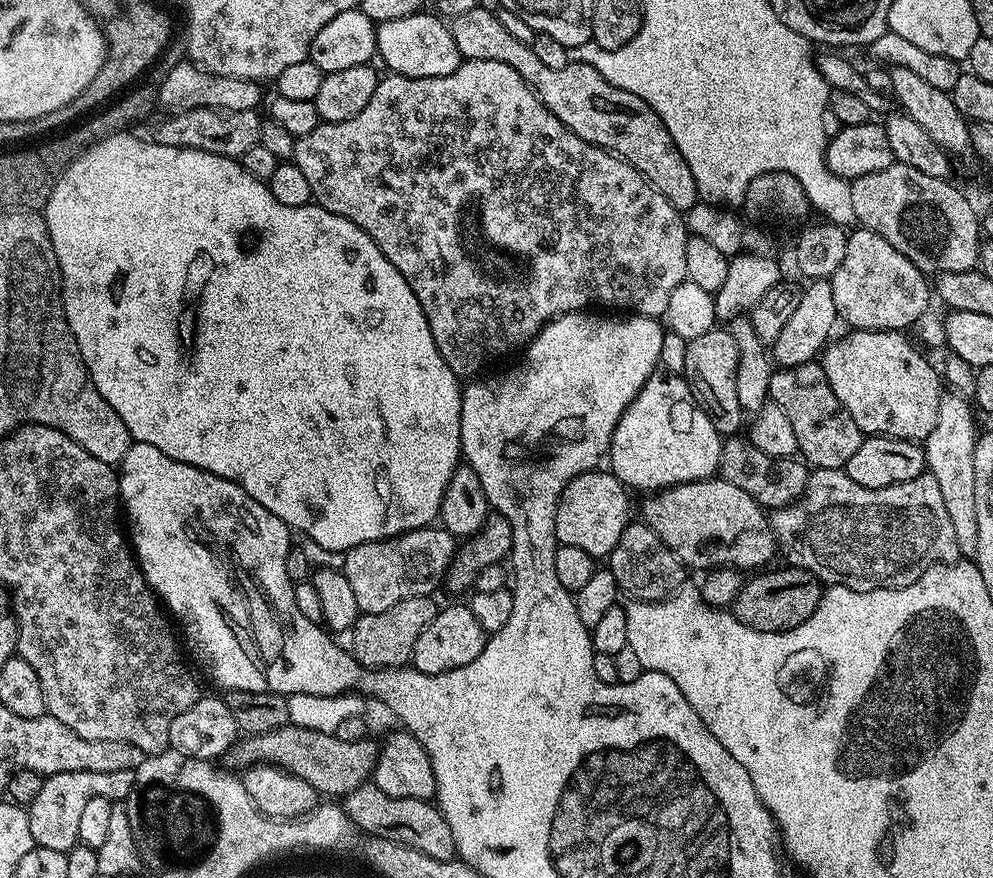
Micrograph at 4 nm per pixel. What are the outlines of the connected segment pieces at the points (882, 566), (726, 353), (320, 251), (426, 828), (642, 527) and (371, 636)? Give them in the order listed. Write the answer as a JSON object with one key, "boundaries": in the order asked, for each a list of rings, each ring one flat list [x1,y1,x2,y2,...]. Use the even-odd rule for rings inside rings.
{"boundaries":[[[817,468,809,471,806,490,800,499,785,508,775,509,770,519,779,555,784,555,791,567,814,574,825,585,841,584,855,592,910,586,926,569,936,564,954,564,961,559,954,526,950,523,950,514,946,514,938,482,927,474,910,482,870,490,858,486,854,478,839,468]],[[715,326,706,334,688,341,686,346,686,366,682,373,692,388,700,409,710,418,714,430,721,437,728,438,740,428,742,409,738,402,738,342,734,342,731,331]],[[128,130,114,133,81,153,58,178,53,192,44,204,42,215,48,227,50,242,54,246,54,254,58,258,60,291,64,293,66,322,78,342,78,350,82,354,84,365,88,367,88,373,98,394,102,394,102,398,106,398,106,402,110,402,110,406,114,406,118,418,122,418,122,422,126,422,126,430,132,435,133,441,138,444,158,446,158,450,162,450,162,454,174,458,178,462,186,462,190,466,201,468,204,472,234,482,242,490,246,490,246,494,250,494,250,498,254,498,254,502,266,506,266,510,270,510,270,514,282,518,282,522,288,525,293,533,301,532,301,537,313,540,326,550,346,553,354,546,362,546,366,542,389,540,392,536,400,536,403,532,413,532,419,528,429,527,440,515,442,496,446,494,450,478,462,460,460,446,462,384,450,370,450,366,446,366,446,362,434,342,434,334,430,334,430,322,426,322,426,314,422,310,418,298,414,298,414,290,410,290,404,275,388,261,386,254,382,254,382,250,378,250,375,242,361,228,354,226,354,222,320,207,315,202,306,206,282,206,274,198,274,194,270,194,267,183,254,178,254,174,250,174,240,165,239,159,210,154,206,150,162,146,151,139,148,139,149,141,139,140,138,137,131,136,131,134,132,132],[251,232,257,232,260,235,260,241,252,249,243,248,240,245,240,239,250,235]],[[369,782,343,797,342,807,349,821,369,832,369,837,405,844,435,860,457,859,454,834,450,834,450,826,435,803,418,798,390,798,390,794,378,790,376,783]],[[629,522,618,538,618,546,606,558,607,567,611,568,616,587,632,600,667,600,679,588,685,587,686,569,684,563,658,538,658,534,647,523]],[[432,596,406,598,406,602,390,606,390,610,361,614,350,629,352,655,365,670,405,667,411,661,414,642,418,642,418,634,422,634,422,630,426,630,426,626,434,622,438,611,438,604,434,601]]]}

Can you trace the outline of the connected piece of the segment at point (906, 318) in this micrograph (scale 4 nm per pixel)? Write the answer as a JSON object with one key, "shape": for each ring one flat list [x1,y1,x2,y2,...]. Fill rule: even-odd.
{"shape":[[863,226,857,227,855,230,848,232,848,241,846,242,846,255,842,258,842,266,838,266,838,270,834,270,834,274,830,277,832,281,832,289,834,290,834,306,836,307,837,317,841,321,844,320,852,330,859,330,861,332,898,332,901,330,911,329,912,324,920,315,927,313,930,306,928,306,928,292,930,296,930,284,927,284,925,273,918,270,918,266,914,266,914,262,910,262,910,258,906,258,906,254,898,254,898,250,894,250,894,246,890,246,890,242,886,242,886,238,882,238,878,234,874,234,868,228]]}

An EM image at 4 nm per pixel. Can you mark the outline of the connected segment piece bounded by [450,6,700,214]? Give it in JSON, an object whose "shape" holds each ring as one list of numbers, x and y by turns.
{"shape":[[477,6,466,10,466,14,451,17,450,27,454,46,458,46,464,60,493,60,514,66,514,70,518,70,518,74,532,87,554,118,562,122,562,126,578,134,578,138,604,148,634,166,648,179,650,186,680,213,688,213,700,200,690,166,686,166,686,158,678,154,678,146,674,146,674,138,670,138,666,126,662,126,658,114,654,114,654,110,642,102,638,94,630,94,630,90,622,90,606,82,606,78,602,78,602,74,589,64,570,62,562,70,545,66,534,54,531,44,523,44,506,30,506,26,502,26,491,7]]}

